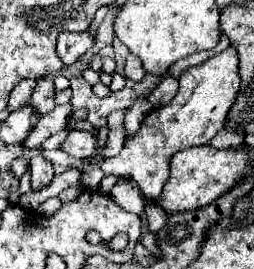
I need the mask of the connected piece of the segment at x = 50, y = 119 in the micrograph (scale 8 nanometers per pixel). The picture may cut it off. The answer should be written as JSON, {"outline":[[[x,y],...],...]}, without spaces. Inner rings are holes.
{"outline":[[[65,104],[65,106],[55,106],[53,112],[39,116],[39,120],[37,120],[35,128],[31,130],[27,140],[25,140],[24,146],[38,148],[47,138],[61,132],[67,126],[69,112],[71,112],[71,104]]]}

